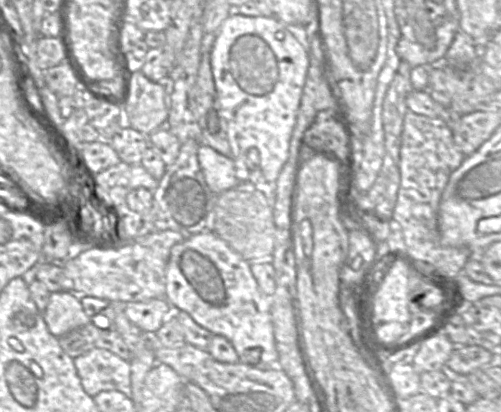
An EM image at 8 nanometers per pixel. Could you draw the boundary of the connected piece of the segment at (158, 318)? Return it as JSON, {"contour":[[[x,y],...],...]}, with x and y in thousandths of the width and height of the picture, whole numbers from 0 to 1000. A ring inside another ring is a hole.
{"contour":[[[329,723],[253,735],[248,760],[255,777],[293,813],[309,813],[345,748]]]}

